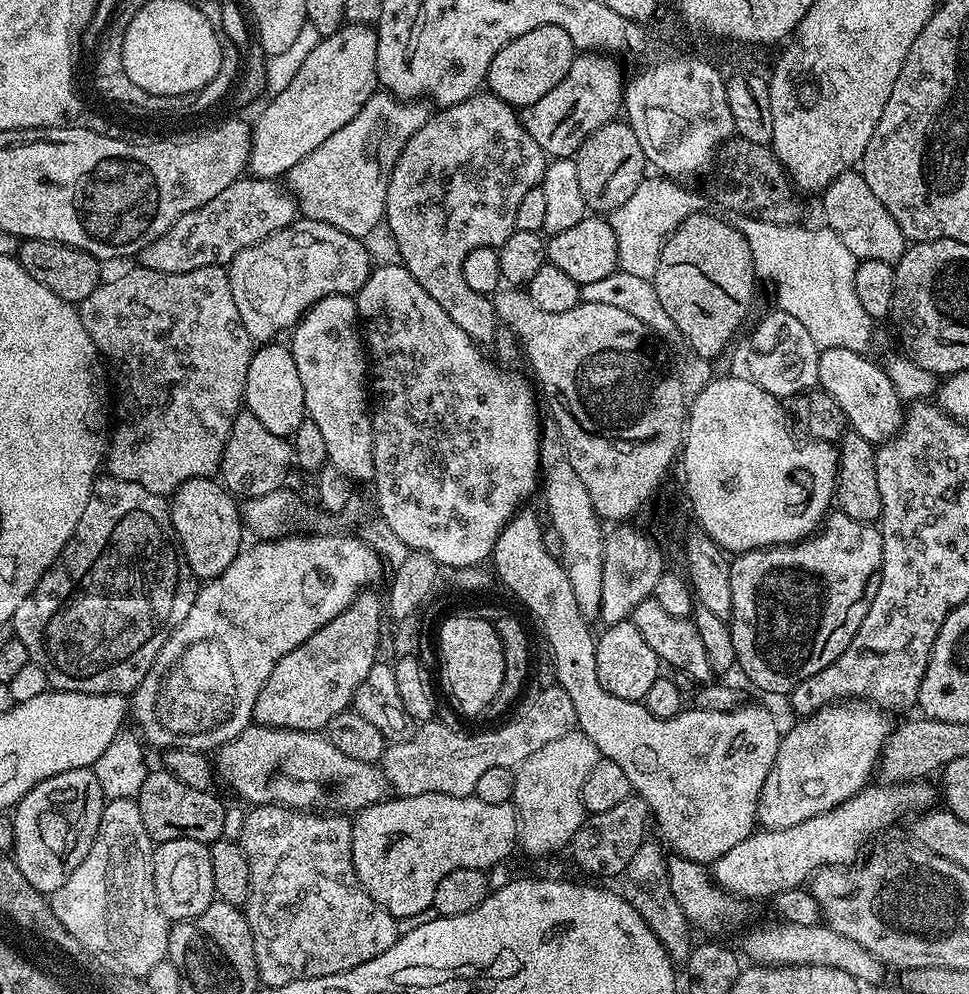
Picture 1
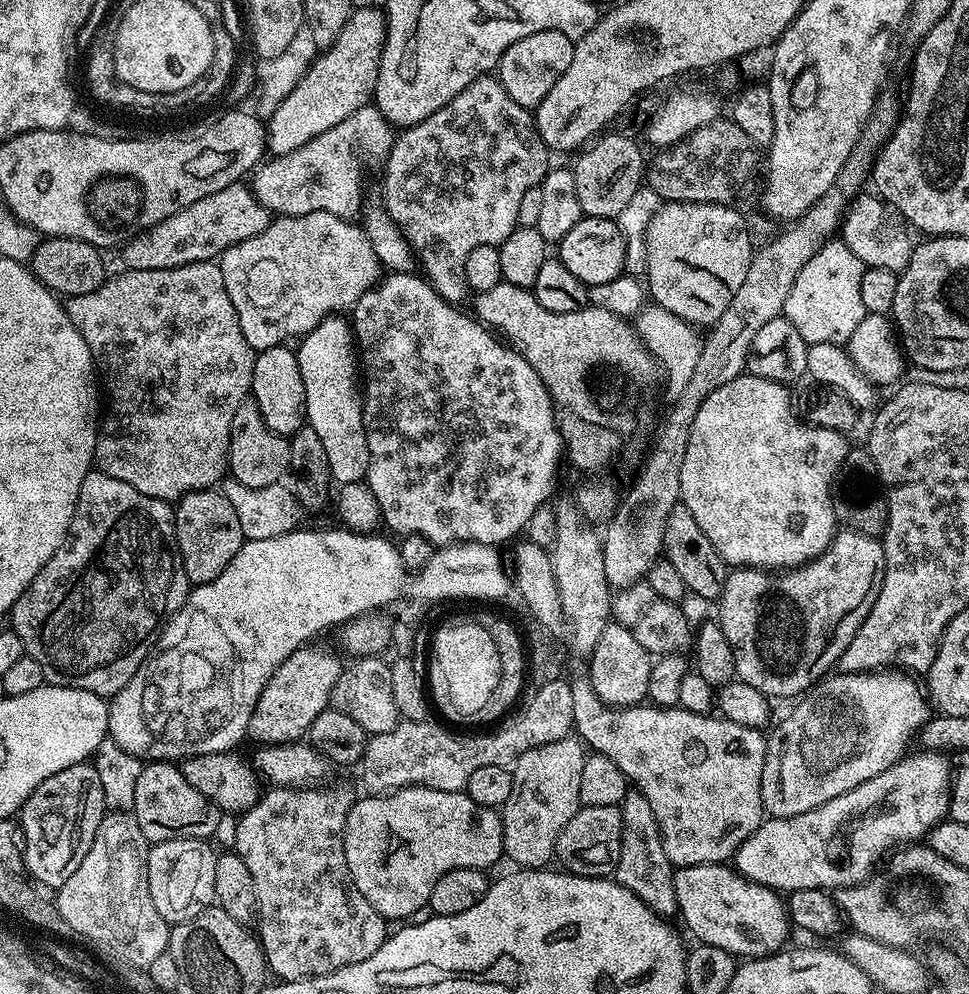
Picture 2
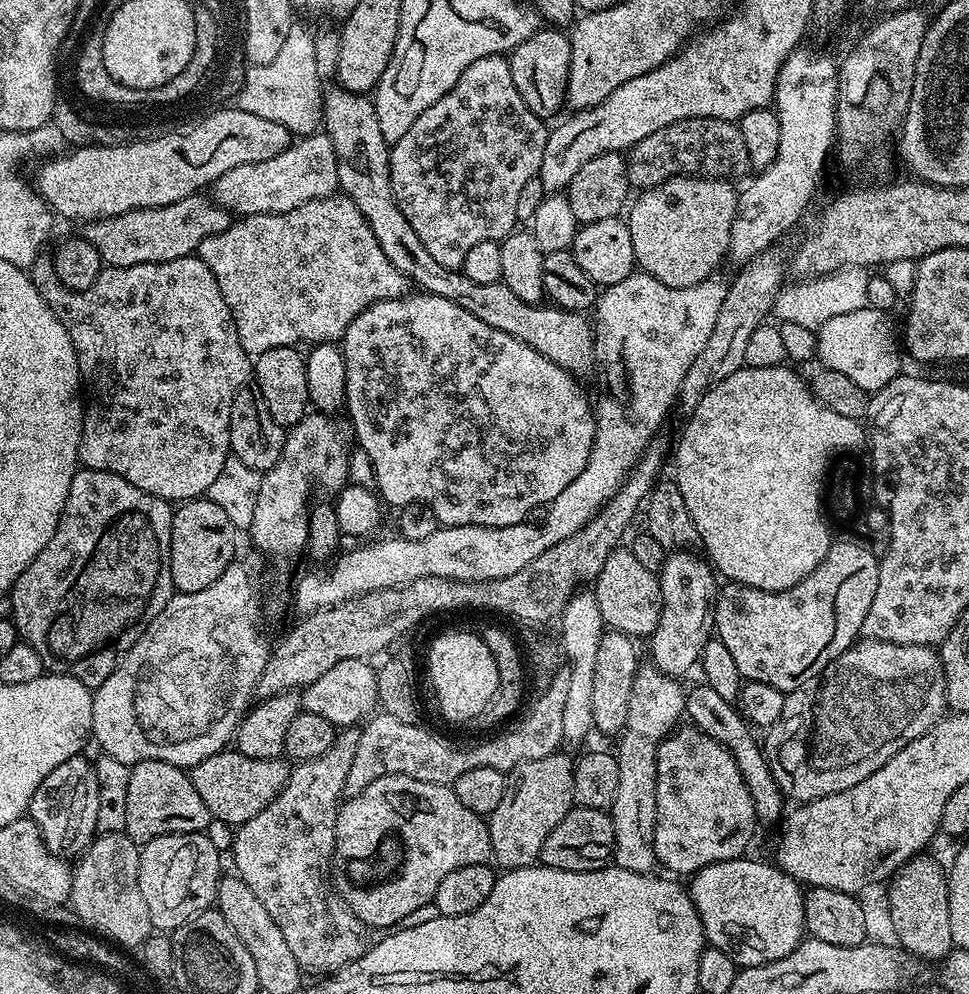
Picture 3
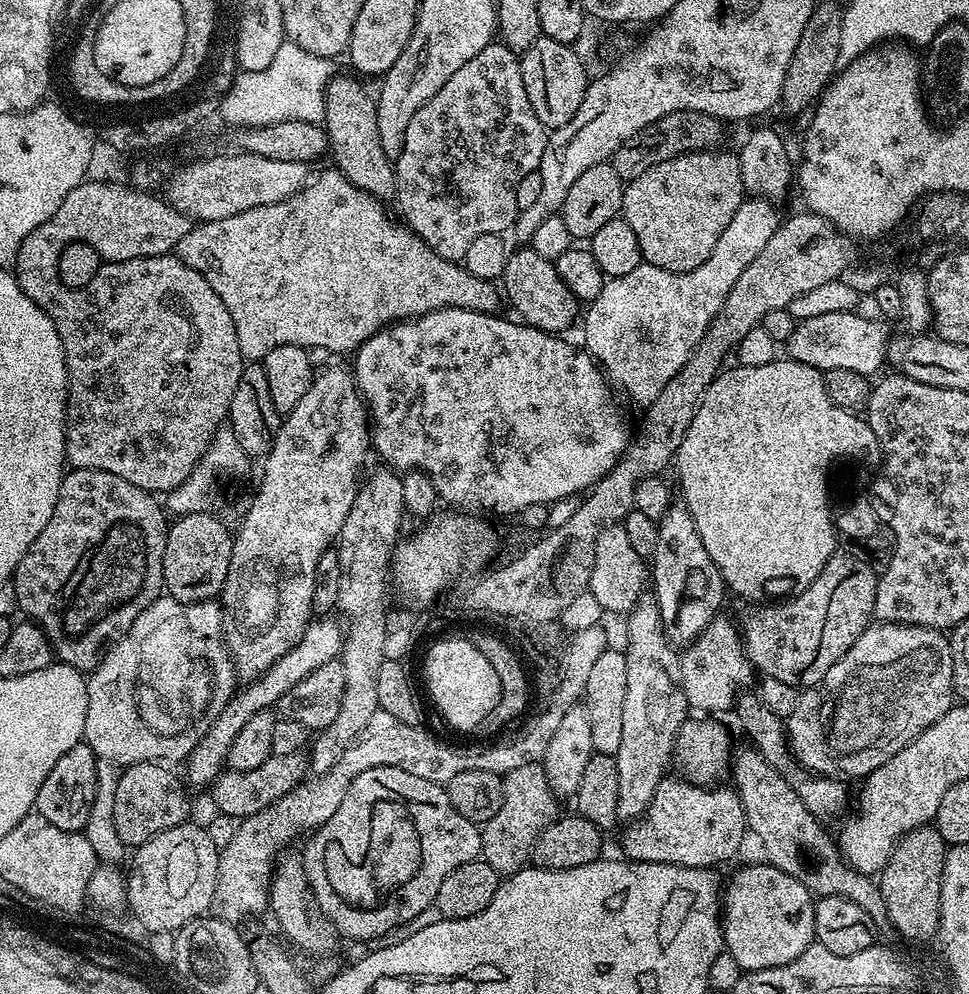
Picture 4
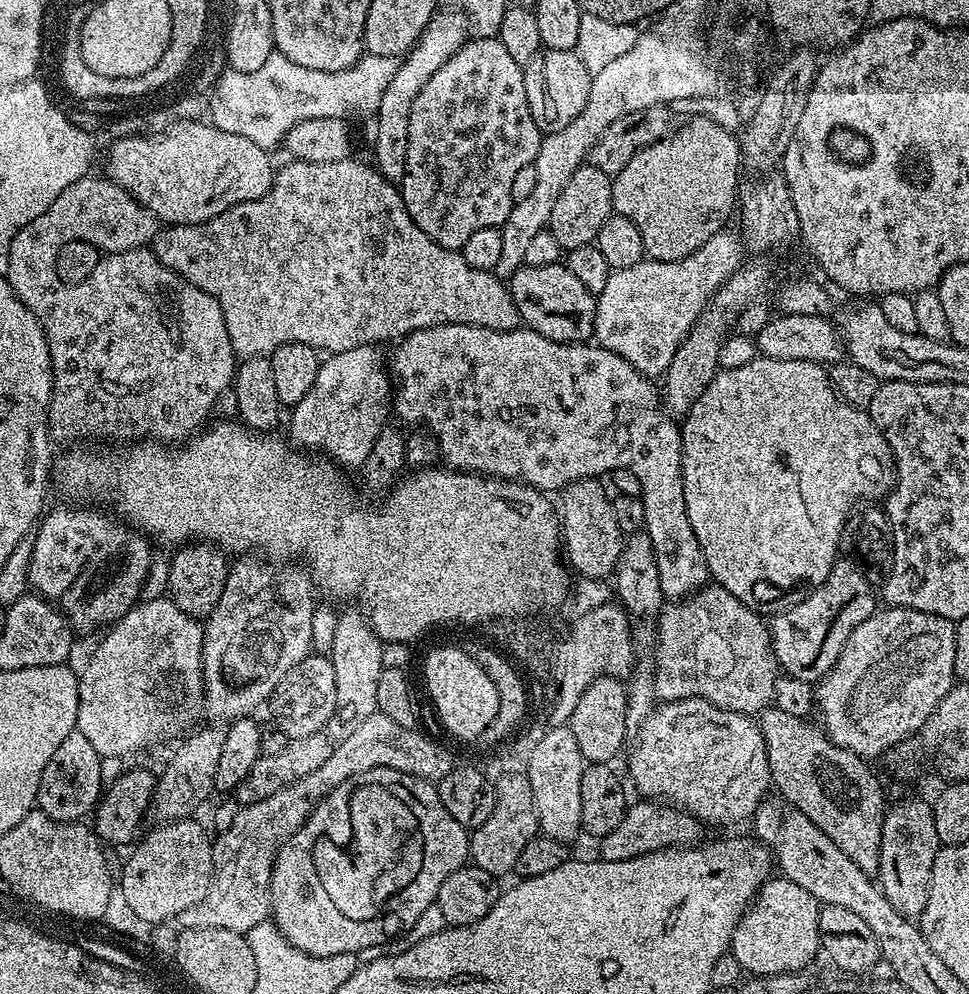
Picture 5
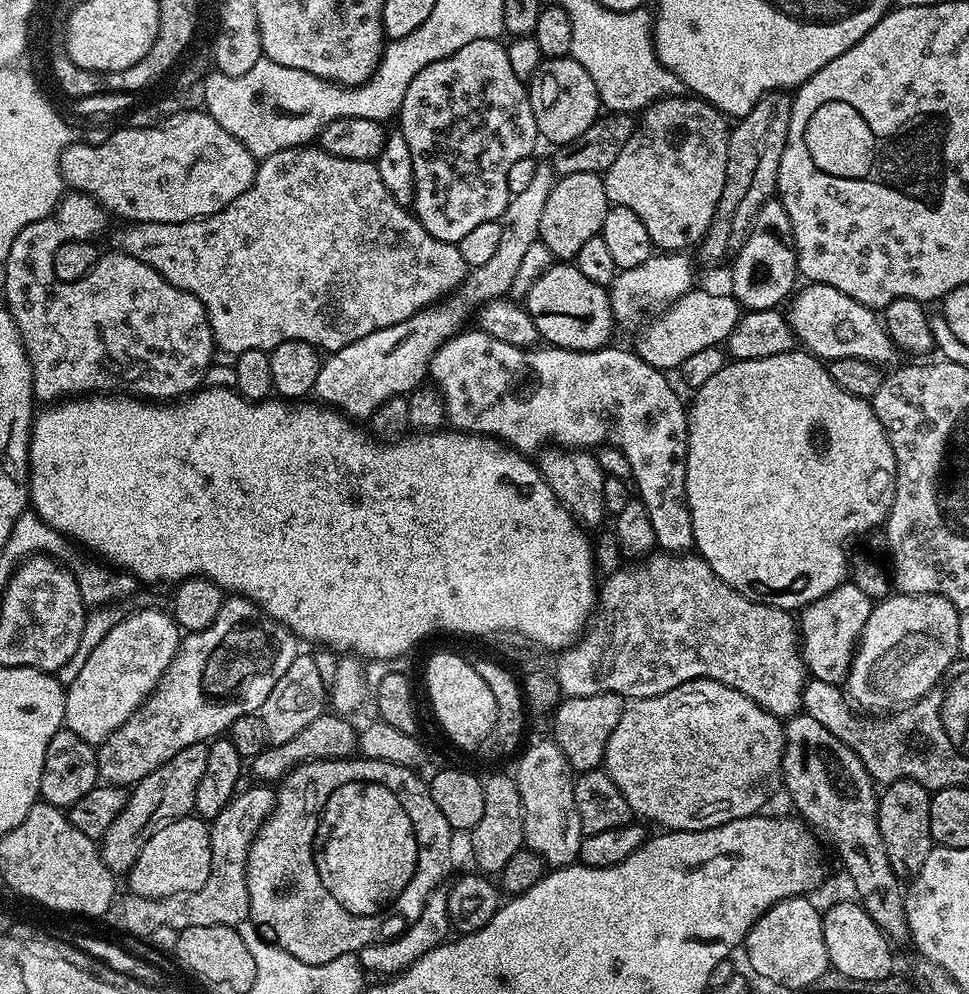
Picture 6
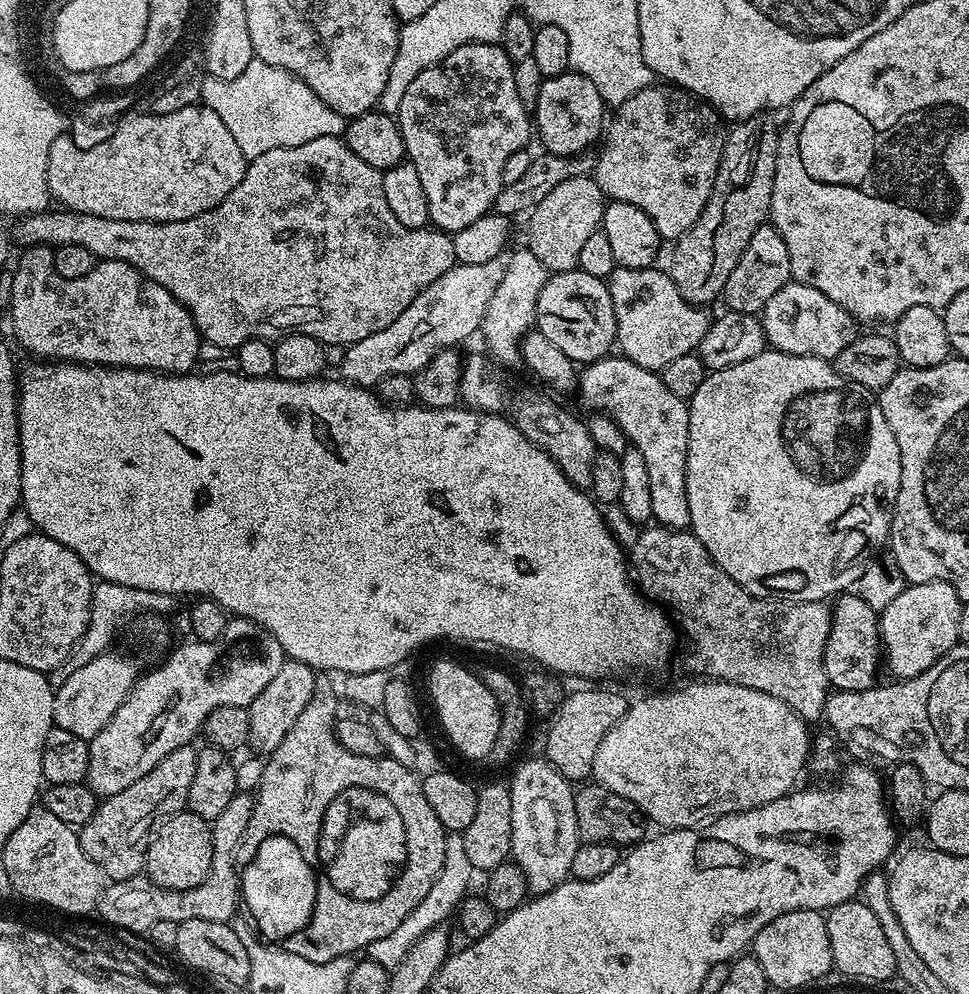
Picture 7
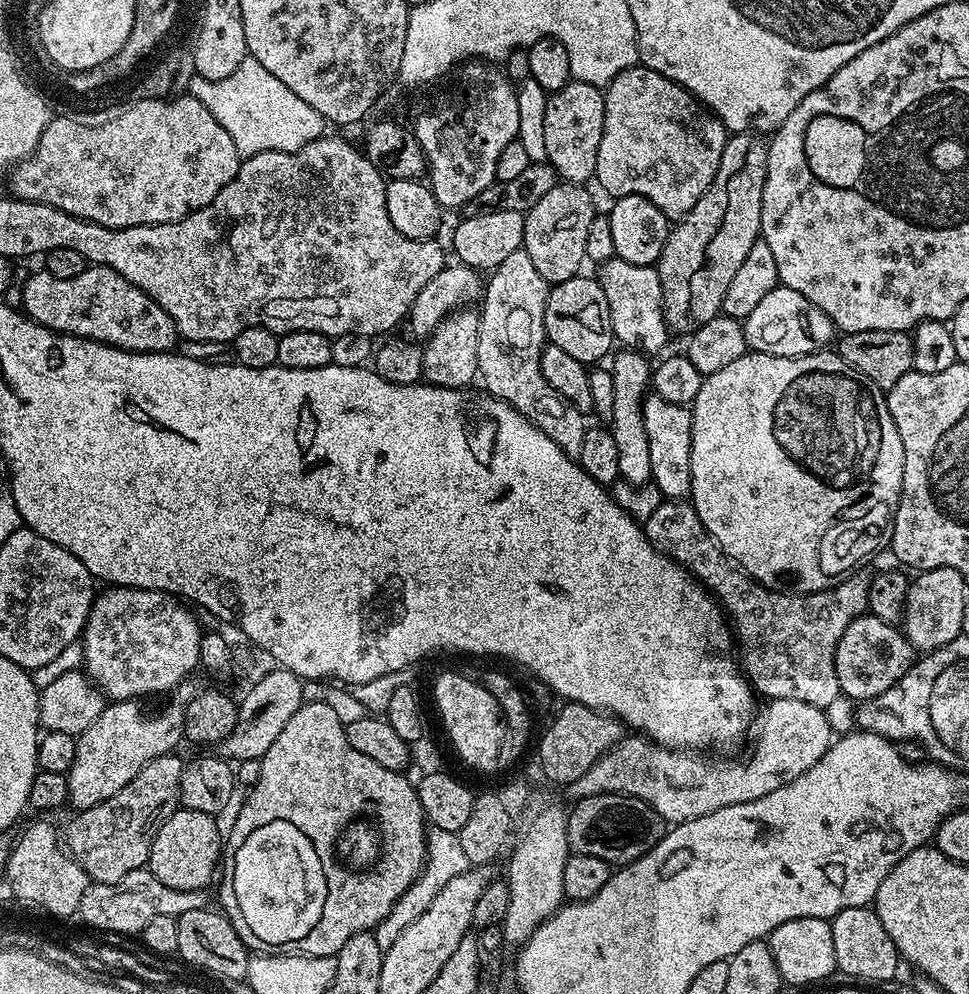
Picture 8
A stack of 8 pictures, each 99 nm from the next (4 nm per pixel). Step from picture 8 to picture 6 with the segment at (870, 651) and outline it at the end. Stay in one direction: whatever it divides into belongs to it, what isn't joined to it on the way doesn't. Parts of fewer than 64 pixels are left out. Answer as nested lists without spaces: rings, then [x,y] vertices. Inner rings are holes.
[[[845,582],[830,590],[830,594],[804,605],[798,616],[800,655],[804,658],[804,666],[811,679],[837,686],[847,681],[852,656],[866,626],[866,618],[870,618],[872,613],[873,603],[869,596],[858,590],[858,586]]]

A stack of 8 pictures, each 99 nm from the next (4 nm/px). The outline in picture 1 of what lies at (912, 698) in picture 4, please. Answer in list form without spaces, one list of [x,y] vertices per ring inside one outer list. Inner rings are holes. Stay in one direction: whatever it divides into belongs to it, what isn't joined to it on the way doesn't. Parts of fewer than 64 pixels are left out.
[[[856,698],[835,706],[819,708],[811,716],[797,719],[792,729],[780,737],[778,754],[762,794],[756,803],[756,818],[764,830],[780,830],[798,826],[806,818],[814,818],[836,808],[869,783],[868,775],[877,771],[880,752],[894,724],[883,708],[863,708]]]

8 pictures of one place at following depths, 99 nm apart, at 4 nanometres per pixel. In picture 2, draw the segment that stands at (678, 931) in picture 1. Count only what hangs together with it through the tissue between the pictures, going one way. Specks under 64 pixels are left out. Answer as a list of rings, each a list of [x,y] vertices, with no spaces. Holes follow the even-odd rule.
[[[629,790],[624,801],[618,806],[622,814],[622,842],[620,843],[620,860],[616,864],[614,879],[616,883],[626,886],[660,916],[672,918],[677,915],[676,891],[674,890],[674,865],[666,858],[662,850],[662,838],[654,810],[640,790]]]

